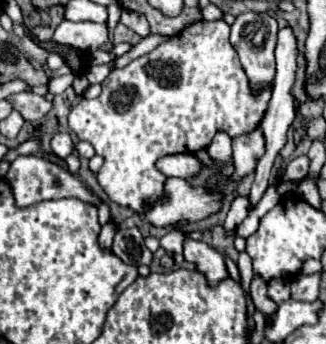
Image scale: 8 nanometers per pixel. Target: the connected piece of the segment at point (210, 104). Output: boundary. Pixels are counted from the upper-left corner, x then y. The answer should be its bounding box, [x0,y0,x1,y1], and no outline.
[72,20,270,212]

